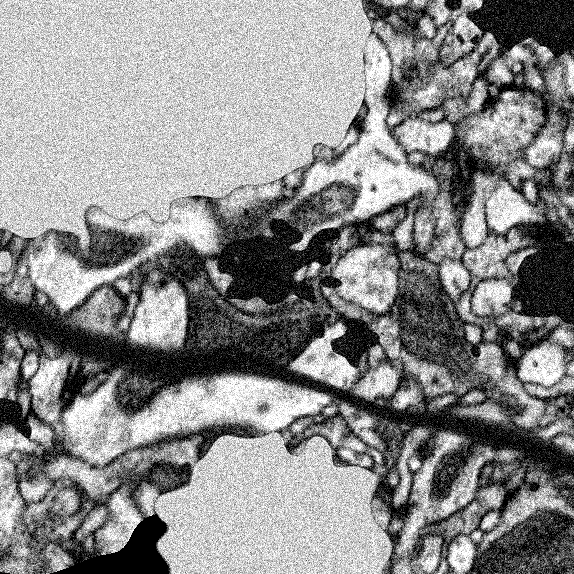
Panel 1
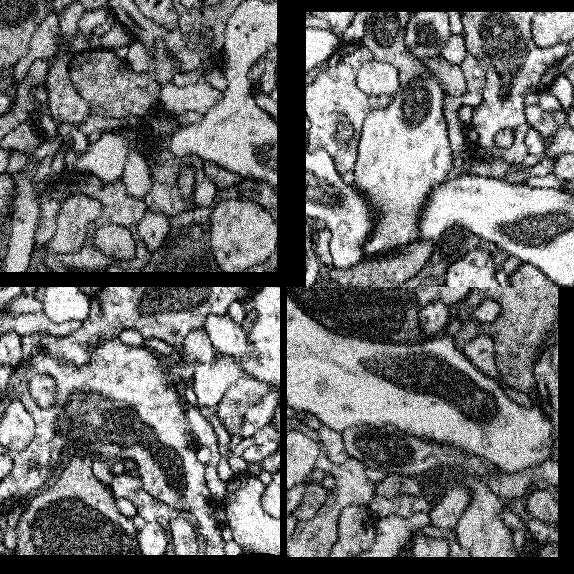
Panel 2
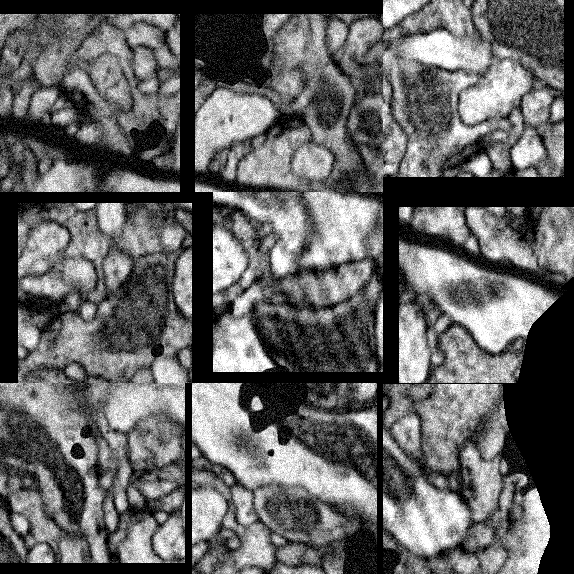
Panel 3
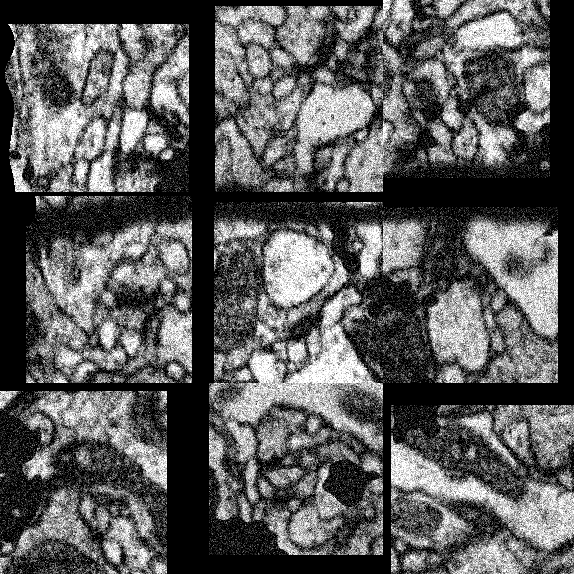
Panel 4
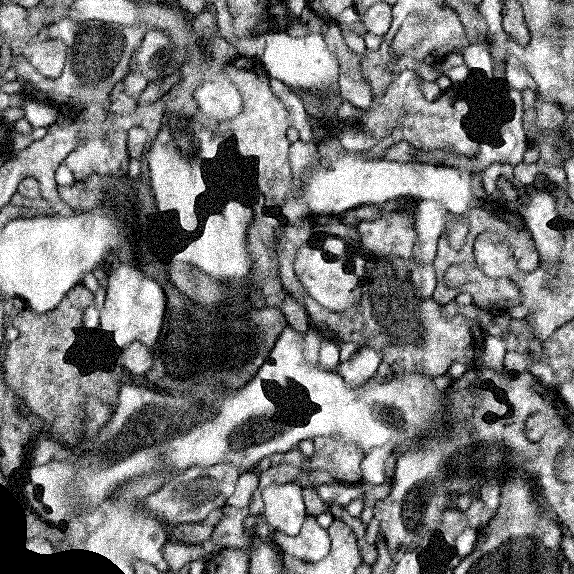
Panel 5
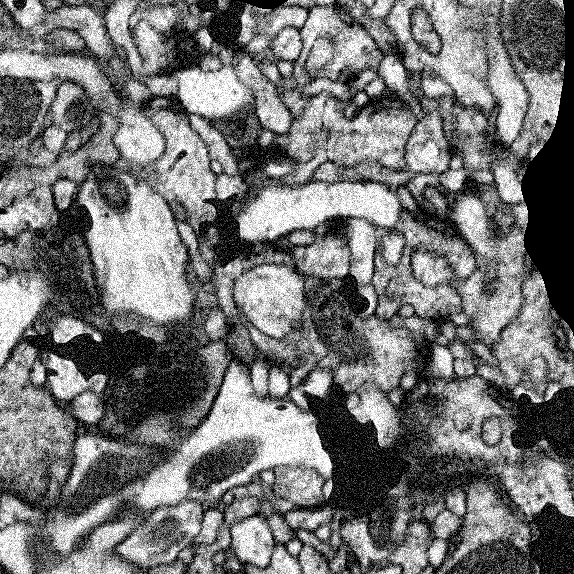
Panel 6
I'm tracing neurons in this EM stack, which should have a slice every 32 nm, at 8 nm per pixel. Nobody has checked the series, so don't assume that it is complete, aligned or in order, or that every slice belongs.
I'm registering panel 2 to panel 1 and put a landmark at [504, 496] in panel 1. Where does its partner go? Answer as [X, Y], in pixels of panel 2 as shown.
[112, 486]

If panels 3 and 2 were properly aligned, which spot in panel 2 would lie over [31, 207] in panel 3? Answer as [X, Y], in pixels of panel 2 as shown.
[59, 184]

